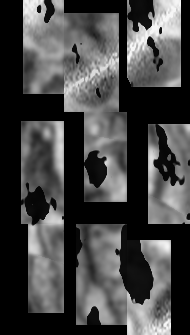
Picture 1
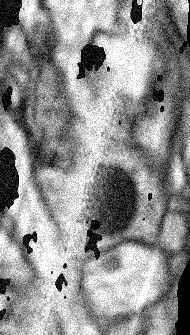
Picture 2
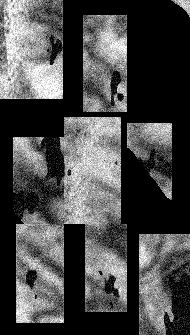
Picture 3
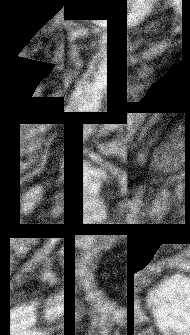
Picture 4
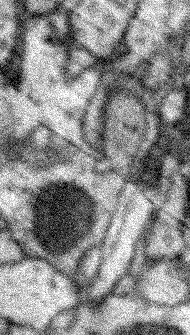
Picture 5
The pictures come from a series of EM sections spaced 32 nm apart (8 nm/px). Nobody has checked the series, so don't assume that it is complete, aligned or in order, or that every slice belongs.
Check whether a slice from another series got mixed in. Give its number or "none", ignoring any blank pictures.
none

